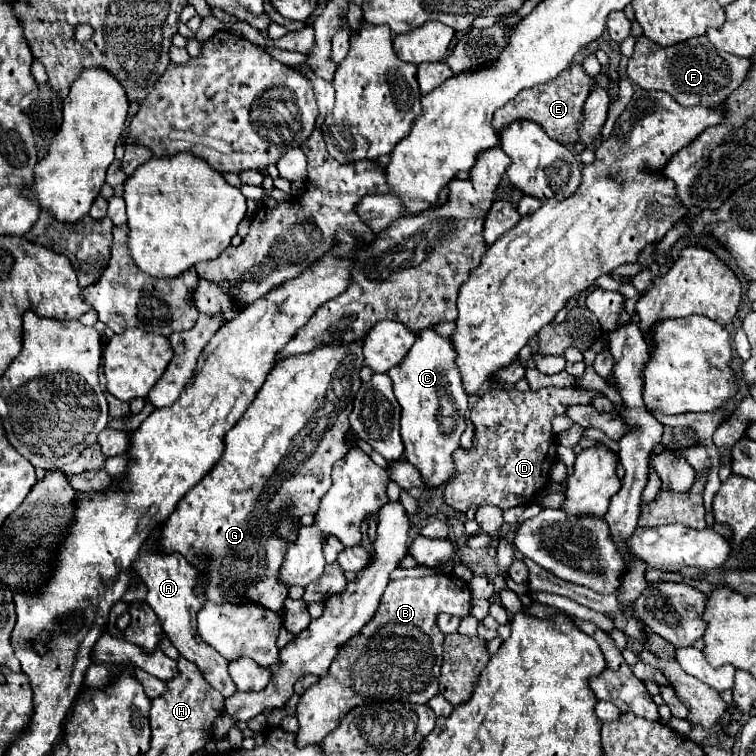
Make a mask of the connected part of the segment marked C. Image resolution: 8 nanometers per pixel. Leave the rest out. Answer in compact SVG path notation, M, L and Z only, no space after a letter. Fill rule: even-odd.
M428 327L418 333L406 359L388 371L394 395L402 409L400 437L404 443L404 457L418 469L428 493L442 489L452 481L456 471L452 453L460 447L460 435L466 429L464 413L468 409L468 395L462 391L460 373L454 359L456 353L450 339L436 335Z

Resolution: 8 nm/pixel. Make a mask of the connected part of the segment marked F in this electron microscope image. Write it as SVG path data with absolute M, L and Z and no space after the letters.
M638 37L634 55L628 61L628 77L640 85L642 89L656 89L666 91L672 99L678 99L684 107L694 105L720 105L748 75L752 61L730 55L726 51L714 49L708 37L694 37L690 41L672 45L672 47L658 47L650 39Z

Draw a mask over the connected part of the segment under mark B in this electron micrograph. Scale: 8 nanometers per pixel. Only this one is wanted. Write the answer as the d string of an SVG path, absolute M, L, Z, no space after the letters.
M434 573L422 579L390 581L376 615L346 647L342 647L330 673L300 697L296 709L296 745L318 745L338 727L342 715L356 705L374 701L428 703L438 695L444 635L436 627L436 615L448 613L468 617L470 599L468 585L454 575Z

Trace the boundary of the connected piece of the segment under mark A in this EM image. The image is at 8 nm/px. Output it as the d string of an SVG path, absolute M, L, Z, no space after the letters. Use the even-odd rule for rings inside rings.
M156 527L152 531L152 537L144 543L138 559L134 561L134 571L140 575L140 579L144 581L144 585L148 587L148 597L146 603L154 609L154 613L160 619L160 625L166 633L166 637L172 641L172 645L180 651L180 655L188 661L192 661L202 677L216 689L222 693L222 697L230 697L236 693L234 681L228 675L228 661L222 659L222 655L218 655L218 651L214 651L208 643L202 641L202 637L196 631L196 613L202 609L202 601L194 595L194 587L198 583L198 575L196 567L192 567L186 559L182 559L182 555L174 553L174 555L164 555L164 553L156 553L150 549L152 539L156 539L160 533L160 527Z

